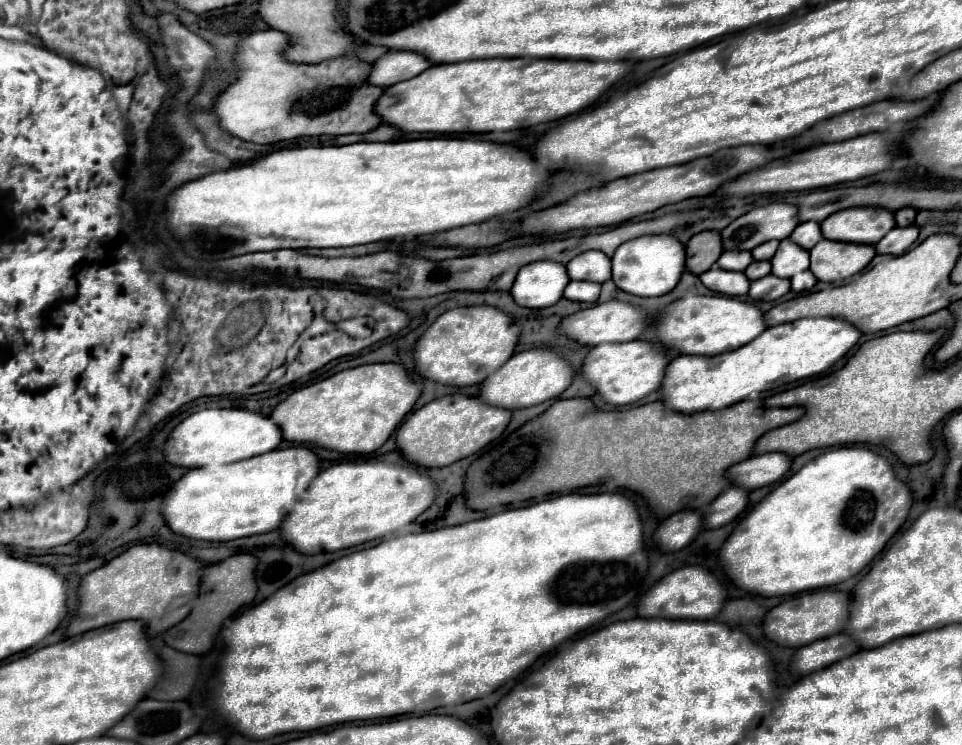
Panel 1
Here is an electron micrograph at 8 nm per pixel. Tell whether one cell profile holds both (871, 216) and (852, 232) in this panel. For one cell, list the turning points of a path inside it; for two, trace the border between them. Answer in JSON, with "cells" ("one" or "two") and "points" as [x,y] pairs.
{"cells":"one","points":[[852,227]]}

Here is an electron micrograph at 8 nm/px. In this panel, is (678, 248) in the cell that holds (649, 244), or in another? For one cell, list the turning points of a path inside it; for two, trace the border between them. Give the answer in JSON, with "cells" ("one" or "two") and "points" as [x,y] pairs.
{"cells":"one","points":[[664,252]]}

